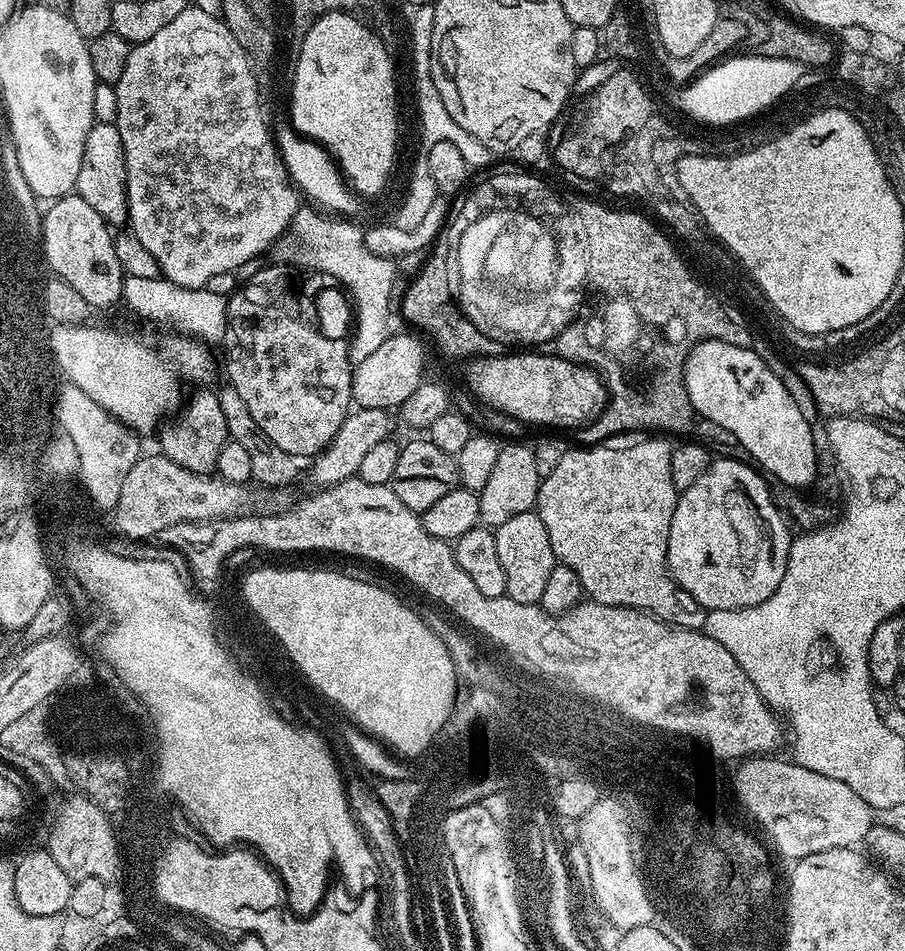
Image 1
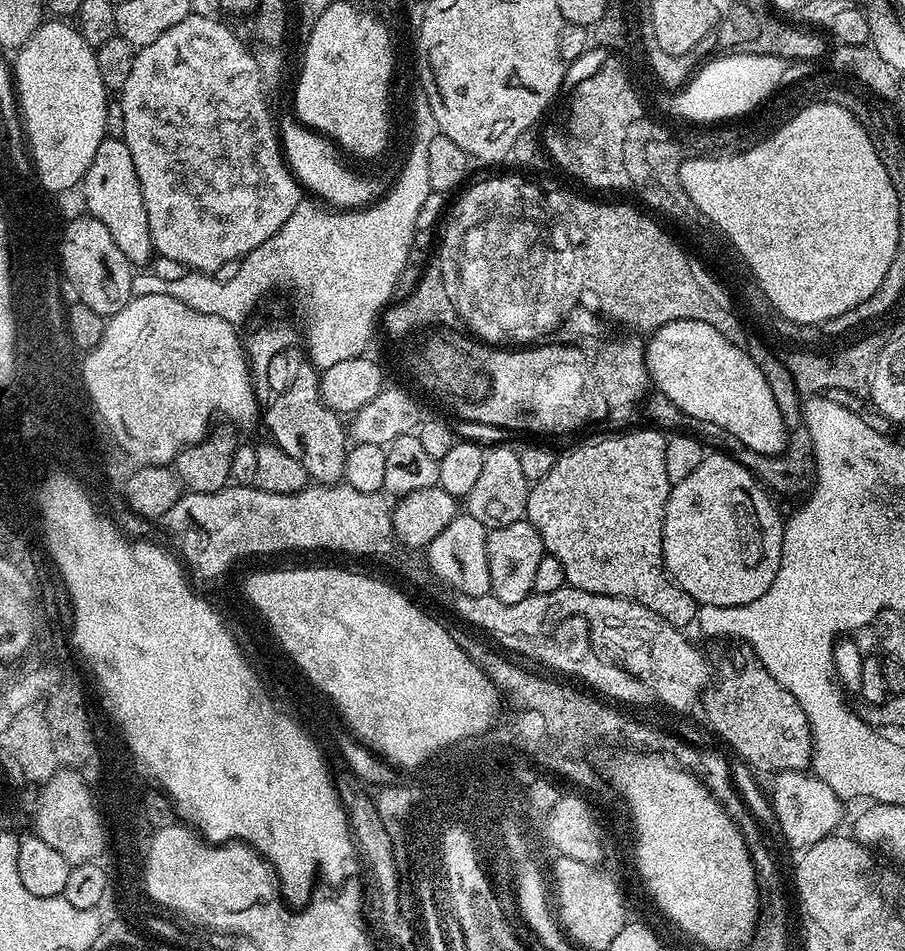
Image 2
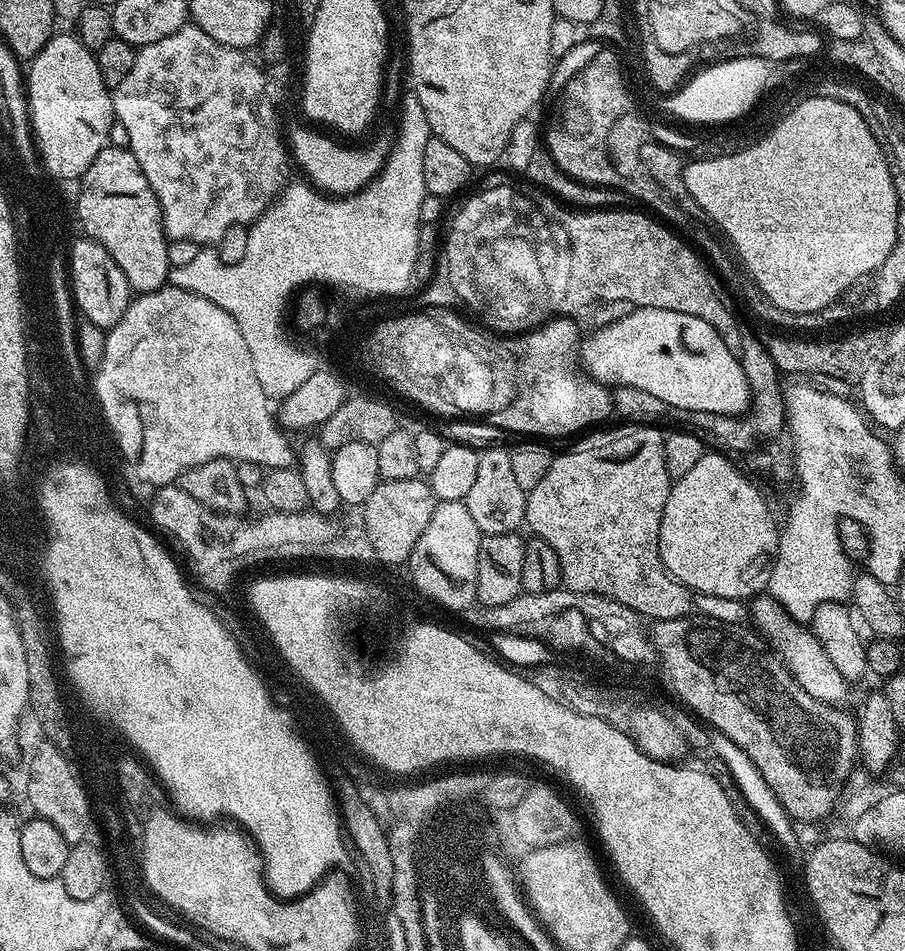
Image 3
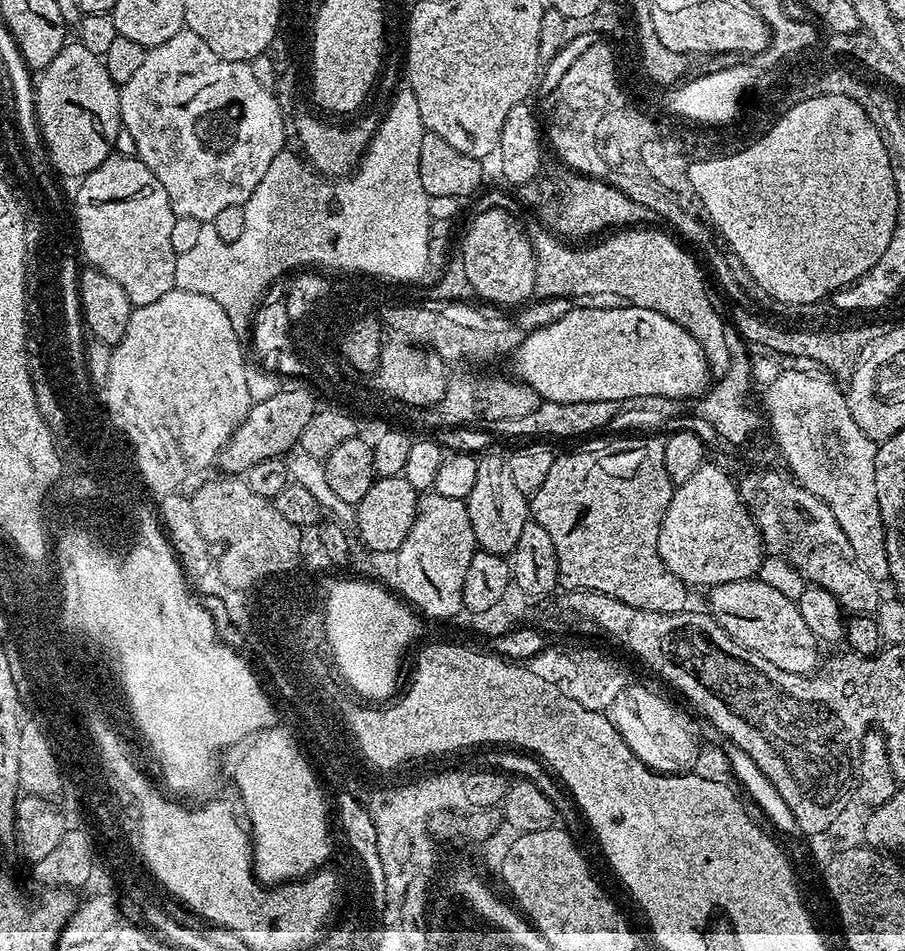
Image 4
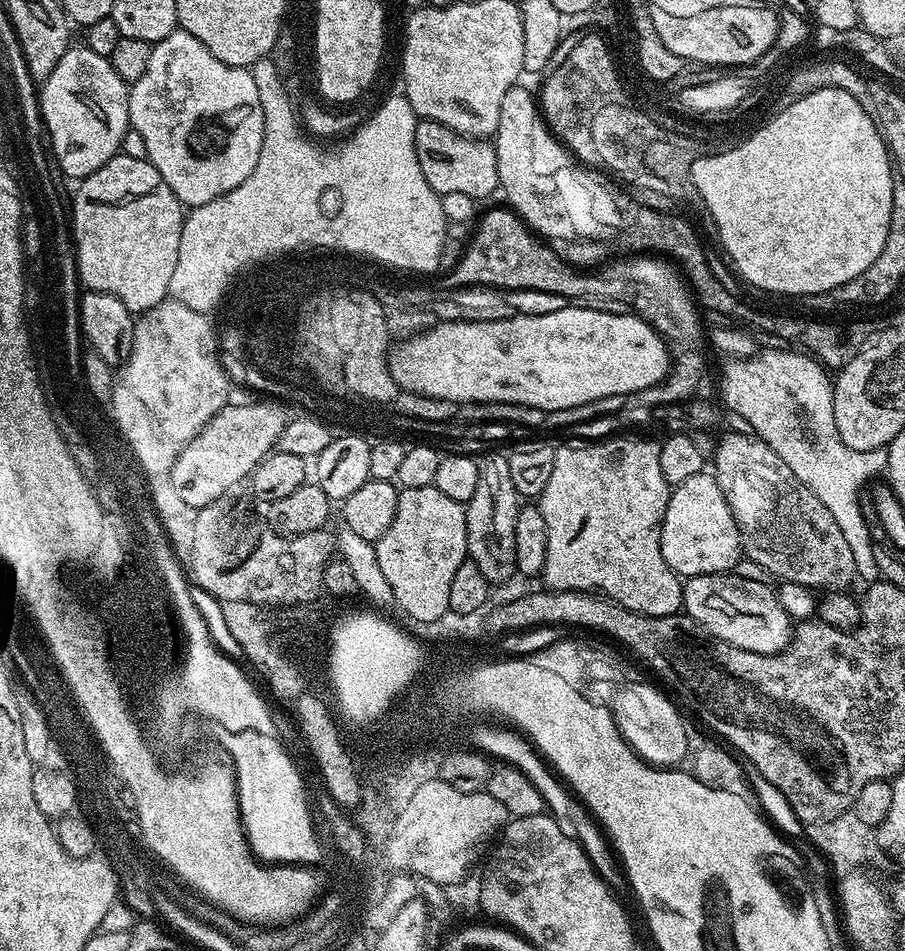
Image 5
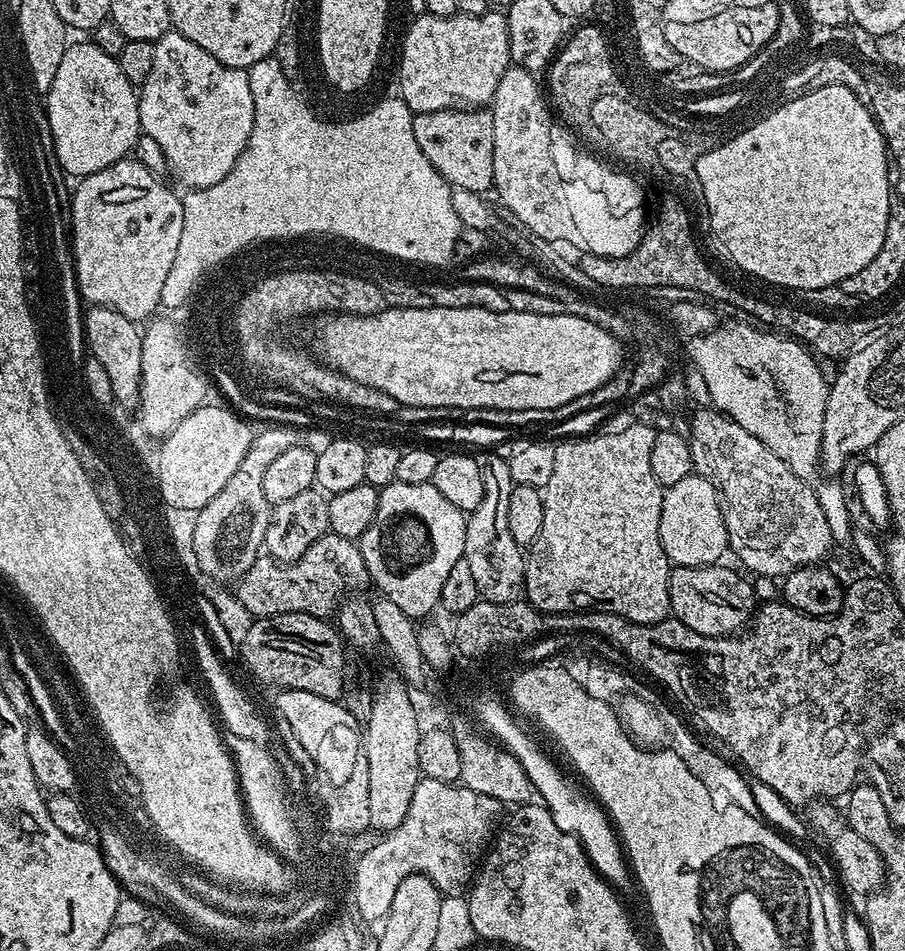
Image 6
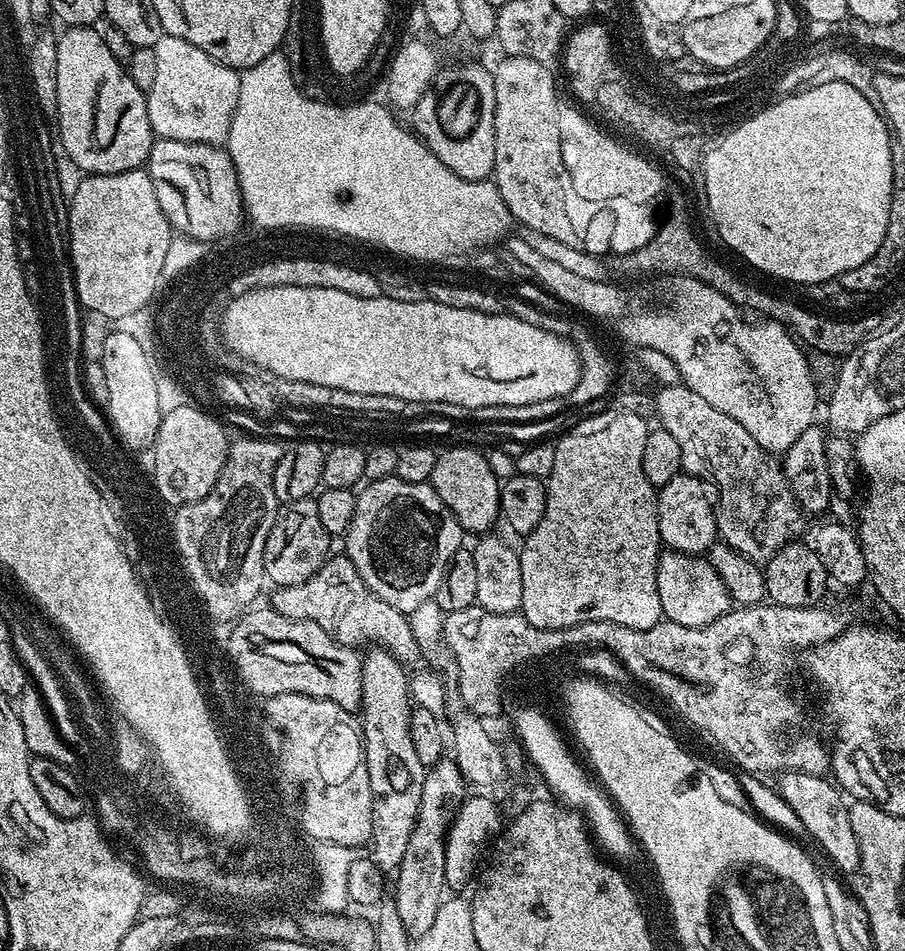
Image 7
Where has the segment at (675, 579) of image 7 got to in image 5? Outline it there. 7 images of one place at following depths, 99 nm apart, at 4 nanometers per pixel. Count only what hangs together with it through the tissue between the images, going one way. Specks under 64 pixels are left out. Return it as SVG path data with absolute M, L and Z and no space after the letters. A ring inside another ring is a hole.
M719 572L687 577L683 586L683 611L714 638L738 646L738 650L767 656L783 652L792 643L794 620L788 617L783 602L772 593L771 583L750 582L750 578L732 572Z

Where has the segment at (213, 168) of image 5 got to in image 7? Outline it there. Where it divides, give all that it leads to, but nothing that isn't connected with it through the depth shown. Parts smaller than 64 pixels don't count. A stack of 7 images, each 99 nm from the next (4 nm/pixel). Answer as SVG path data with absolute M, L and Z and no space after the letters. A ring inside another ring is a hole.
M161 36L154 46L154 55L154 84L146 92L153 133L178 142L223 145L238 106L240 72L210 58L206 50L198 50L198 46L173 36Z

